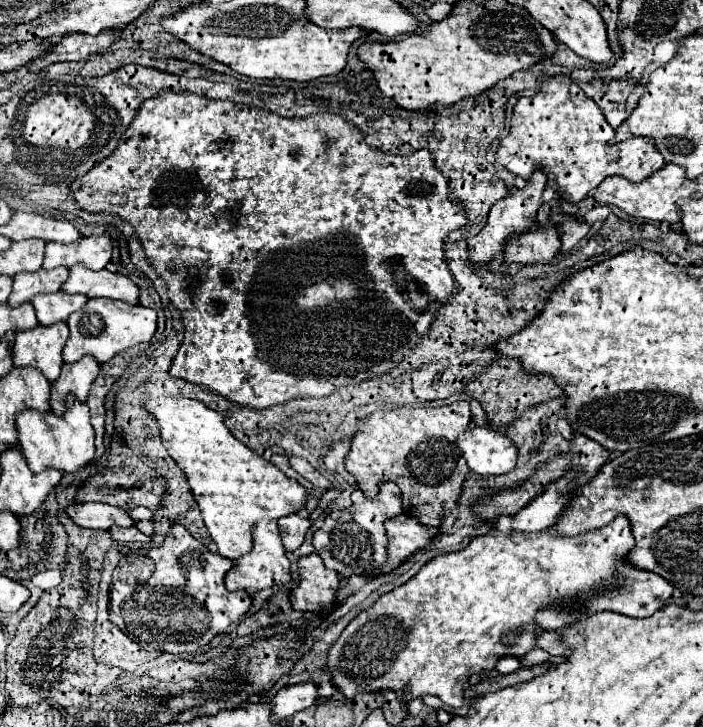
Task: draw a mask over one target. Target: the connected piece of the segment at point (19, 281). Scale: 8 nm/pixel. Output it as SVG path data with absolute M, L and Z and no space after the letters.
M56 267L52 271L40 269L38 273L20 273L14 277L14 291L8 299L10 307L20 307L22 303L32 301L38 293L56 293L60 291L62 283L68 279L66 267Z

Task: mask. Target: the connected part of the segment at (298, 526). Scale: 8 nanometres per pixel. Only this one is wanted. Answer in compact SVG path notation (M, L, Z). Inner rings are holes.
M286 515L278 521L278 527L282 529L284 547L288 551L296 551L304 543L306 531L310 529L310 521L300 517L300 515Z

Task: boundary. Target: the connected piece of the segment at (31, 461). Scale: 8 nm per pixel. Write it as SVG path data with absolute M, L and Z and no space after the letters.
M70 401L70 409L66 417L54 417L54 413L34 413L26 411L18 417L18 439L22 441L22 455L28 461L28 467L34 473L42 473L46 469L58 469L62 473L74 473L86 469L94 461L96 445L94 445L94 429L90 425L90 413L86 405L78 405Z

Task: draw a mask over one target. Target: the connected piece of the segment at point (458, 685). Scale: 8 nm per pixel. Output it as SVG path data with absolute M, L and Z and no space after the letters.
M620 515L618 519L614 519L610 525L598 529L598 531L590 531L578 537L562 537L552 529L544 529L544 531L534 531L534 533L518 533L518 531L508 531L502 533L498 529L490 529L486 535L478 535L474 537L468 547L464 547L462 551L452 551L452 553L444 553L444 555L436 555L434 559L430 559L426 565L420 567L420 571L404 585L384 593L372 607L364 609L356 619L350 621L350 625L344 629L344 633L340 635L340 639L330 647L328 651L328 663L326 669L332 673L332 683L338 687L338 691L342 691L346 697L354 697L354 693L362 693L362 691L374 691L374 689L382 689L382 691L396 691L398 695L406 691L406 701L414 699L414 697L424 697L424 695L438 695L446 705L450 707L460 707L464 703L464 685L468 683L470 675L480 673L480 671L492 671L496 661L504 655L514 655L514 657L524 657L526 653L530 653L532 649L536 649L536 613L542 611L544 607L552 607L552 605L562 605L562 603L572 603L576 607L580 607L582 615L580 619L586 619L588 615L596 613L596 611L614 611L614 613L622 613L628 617L650 617L652 613L656 613L658 609L662 609L666 605L666 601L672 597L674 587L660 577L658 573L646 571L646 569L638 569L628 561L628 553L634 547L634 537L632 537L632 529L630 529L630 521L626 515Z

